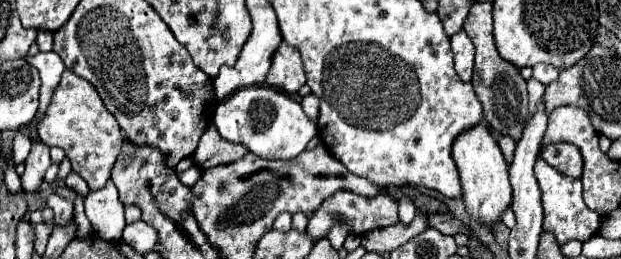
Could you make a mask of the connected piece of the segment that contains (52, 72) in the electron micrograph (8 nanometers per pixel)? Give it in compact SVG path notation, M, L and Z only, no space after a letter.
M54 51L38 53L34 57L26 56L25 59L30 61L32 65L36 65L36 69L40 71L39 107L36 117L32 121L34 127L36 127L40 123L40 119L42 119L44 111L46 111L48 103L52 99L52 95L54 95L54 90L58 87L58 83L60 83L60 75L64 71L64 63L62 63L62 59Z

